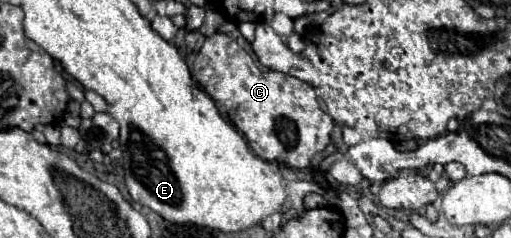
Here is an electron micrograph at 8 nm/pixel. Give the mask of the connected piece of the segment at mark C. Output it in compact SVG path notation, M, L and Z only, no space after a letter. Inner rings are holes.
M215 32L205 38L193 70L209 98L217 106L229 108L231 122L243 132L249 148L253 148L259 158L291 168L307 168L311 158L331 142L335 124L329 114L321 112L313 86L275 70L261 70L253 56L231 36Z

